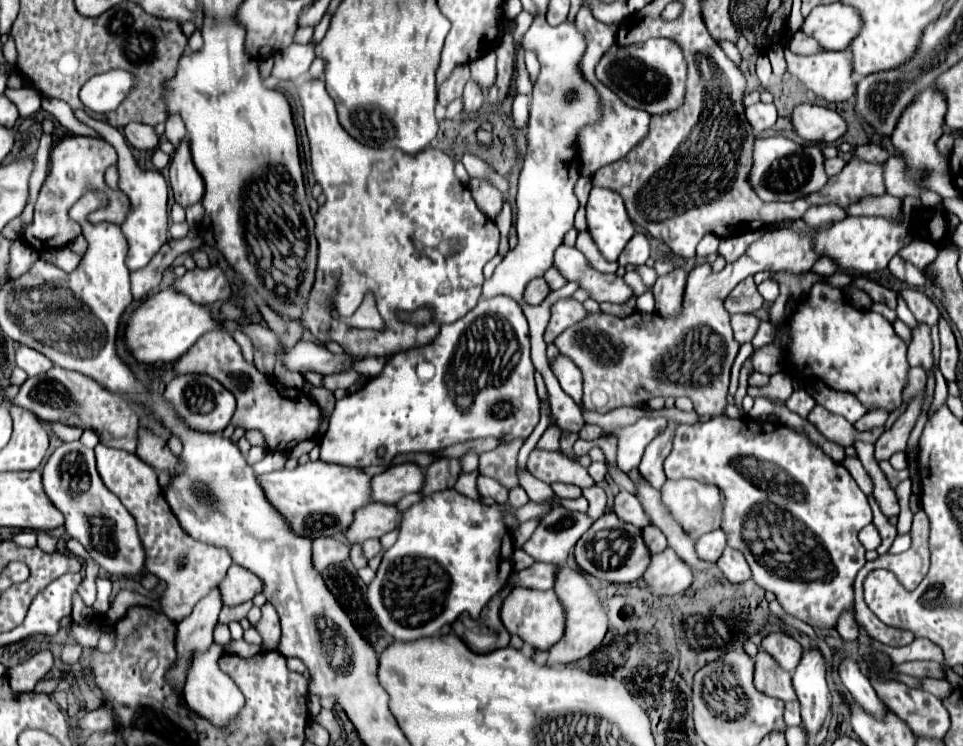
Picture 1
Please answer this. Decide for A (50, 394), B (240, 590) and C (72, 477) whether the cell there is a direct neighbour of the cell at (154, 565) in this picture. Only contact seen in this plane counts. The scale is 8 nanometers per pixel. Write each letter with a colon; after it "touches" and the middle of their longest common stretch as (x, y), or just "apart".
A: touches (116, 448)
B: touches (225, 574)
C: touches (123, 505)

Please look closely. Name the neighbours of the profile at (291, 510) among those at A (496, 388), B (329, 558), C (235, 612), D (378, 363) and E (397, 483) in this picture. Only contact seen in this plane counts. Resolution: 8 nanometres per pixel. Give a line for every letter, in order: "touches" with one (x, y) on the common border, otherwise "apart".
A: touches (341, 464)
B: touches (325, 536)
C: apart
D: apart
E: touches (371, 489)

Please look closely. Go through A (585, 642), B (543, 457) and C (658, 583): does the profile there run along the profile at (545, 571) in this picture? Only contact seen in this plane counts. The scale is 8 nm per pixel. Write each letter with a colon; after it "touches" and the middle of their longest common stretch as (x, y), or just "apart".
A: touches (556, 577)
B: apart
C: apart

